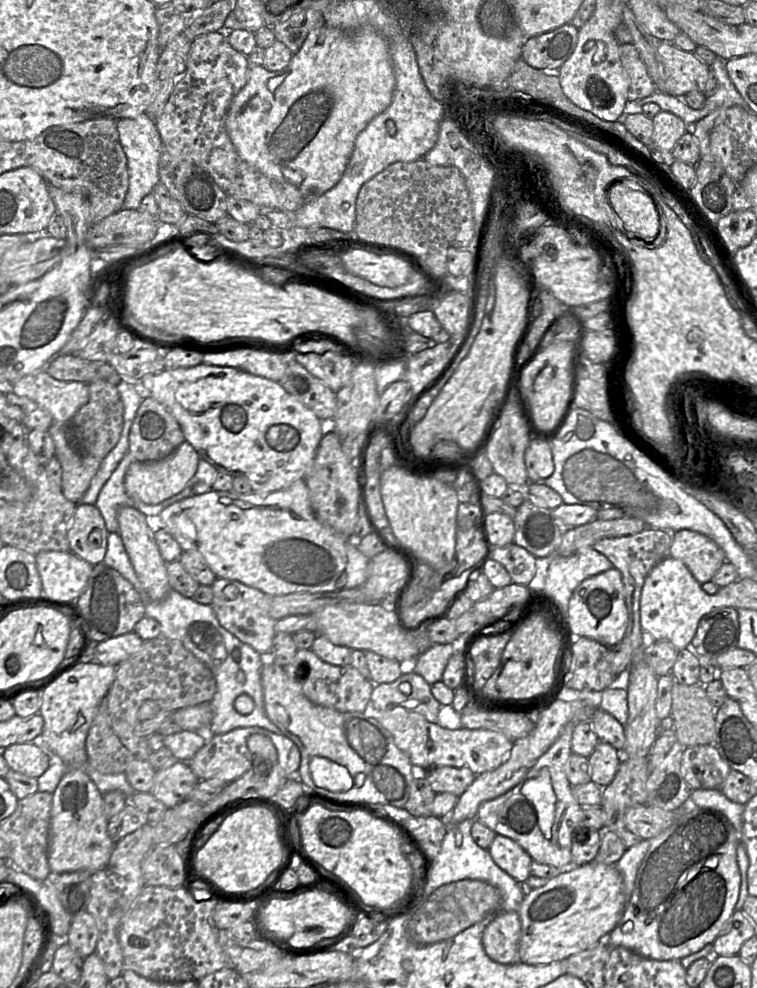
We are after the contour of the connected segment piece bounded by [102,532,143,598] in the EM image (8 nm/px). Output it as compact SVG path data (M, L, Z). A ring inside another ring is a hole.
M109 532L107 550L102 563L118 571L134 586L143 598L143 587L129 559L119 533Z

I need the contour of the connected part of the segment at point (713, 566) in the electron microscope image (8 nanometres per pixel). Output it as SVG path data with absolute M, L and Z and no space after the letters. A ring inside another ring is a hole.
M687 529L673 535L670 557L682 561L701 585L711 581L726 561L723 550L712 539Z

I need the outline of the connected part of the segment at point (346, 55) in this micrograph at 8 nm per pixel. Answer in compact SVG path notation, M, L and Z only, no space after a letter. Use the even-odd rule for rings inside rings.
M328 25L313 29L288 66L277 72L251 65L246 85L232 99L225 126L239 156L264 175L290 183L307 198L332 189L341 179L361 131L391 104L395 75L387 41L375 31L345 31Z

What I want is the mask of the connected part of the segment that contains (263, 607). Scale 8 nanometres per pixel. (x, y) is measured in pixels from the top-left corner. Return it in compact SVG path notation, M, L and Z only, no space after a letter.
M216 578L211 585L213 600L211 607L220 625L243 643L251 646L262 656L269 656L276 635L274 620L269 615L274 596L247 586L236 580Z

